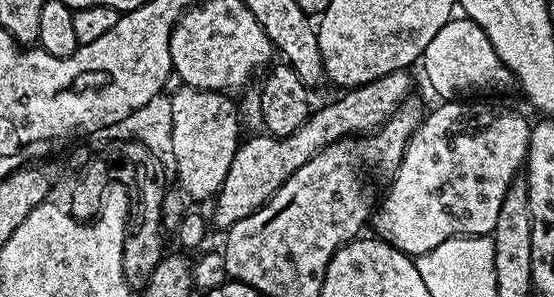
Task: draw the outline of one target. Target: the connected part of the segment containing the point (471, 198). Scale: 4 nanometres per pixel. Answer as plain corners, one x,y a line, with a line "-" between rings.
494,100
443,101
423,117
412,137
397,170
393,171
390,191
372,214
373,233
400,252
417,256
432,252
436,244
449,238
490,236
496,228
504,192
519,177
528,152
531,123
510,106
497,106

